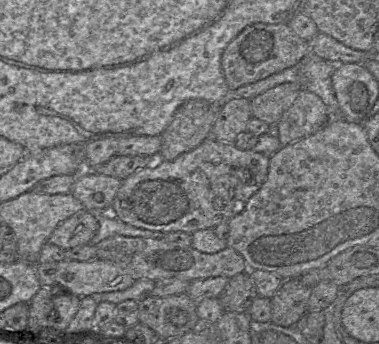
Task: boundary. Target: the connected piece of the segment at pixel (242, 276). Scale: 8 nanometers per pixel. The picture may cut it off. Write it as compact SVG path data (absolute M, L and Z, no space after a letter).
M246 270L229 279L218 299L224 312L247 313L257 296L251 271Z

